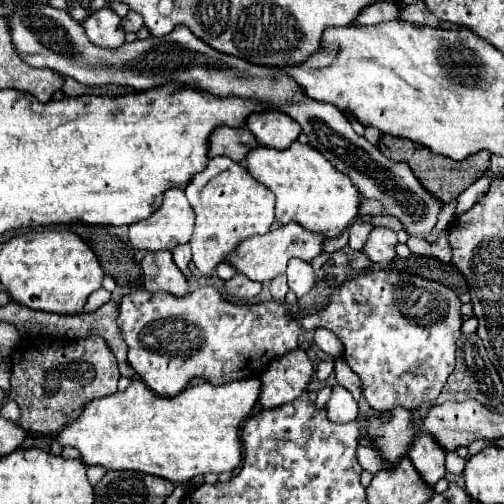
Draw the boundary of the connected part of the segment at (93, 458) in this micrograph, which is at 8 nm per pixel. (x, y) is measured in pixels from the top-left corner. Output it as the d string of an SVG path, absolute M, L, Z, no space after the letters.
M134 378L124 392L116 392L88 402L82 414L76 420L72 420L64 430L60 430L54 438L62 446L78 448L82 460L88 466L100 464L106 470L138 470L144 474L170 480L174 484L188 482L194 476L206 472L214 472L214 474L232 472L242 462L240 430L242 430L242 422L250 418L252 408L258 402L260 388L262 388L260 378L234 380L222 386L212 386L210 382L202 382L184 388L174 398L166 398L154 394L150 388L146 388L142 380Z

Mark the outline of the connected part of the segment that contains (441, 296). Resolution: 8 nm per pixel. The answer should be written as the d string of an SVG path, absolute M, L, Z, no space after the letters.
M366 270L338 286L330 304L318 312L320 326L332 330L344 344L344 360L362 380L362 394L374 410L406 406L408 410L434 404L454 370L456 340L460 338L460 300L454 290L400 270Z

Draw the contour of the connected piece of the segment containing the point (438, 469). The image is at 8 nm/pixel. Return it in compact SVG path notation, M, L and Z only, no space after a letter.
M424 432L418 434L408 456L410 456L414 468L418 470L420 478L430 488L434 488L436 482L444 478L444 474L446 474L446 470L444 470L444 450L432 438L428 438L428 434L424 434Z

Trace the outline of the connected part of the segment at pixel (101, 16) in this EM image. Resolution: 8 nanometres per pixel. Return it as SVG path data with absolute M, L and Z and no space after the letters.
M110 6L94 12L84 24L86 36L90 38L92 44L100 48L118 48L124 44L126 32L120 26L120 16L110 10Z

